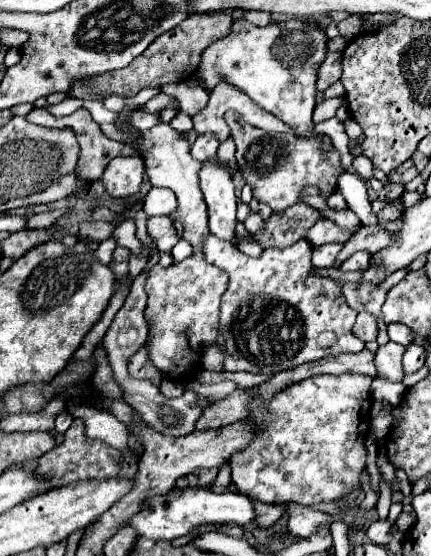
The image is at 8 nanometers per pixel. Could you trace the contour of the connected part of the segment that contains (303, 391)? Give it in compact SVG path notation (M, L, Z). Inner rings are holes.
M343 373L343 375L315 375L309 377L305 381L293 383L287 389L283 389L279 395L273 395L271 401L253 401L249 403L249 421L253 421L253 425L257 425L257 437L253 437L253 445L247 445L245 449L241 449L241 453L235 453L229 459L229 467L231 467L231 479L233 483L241 489L241 493L247 493L249 497L261 499L265 503L285 503L285 501L295 501L301 505L319 505L323 501L335 501L335 499L343 499L345 495L349 495L351 491L359 489L359 475L365 469L365 437L370 430L369 409L371 409L371 395L369 395L369 387L371 387L371 377L367 375L359 375L359 373Z

